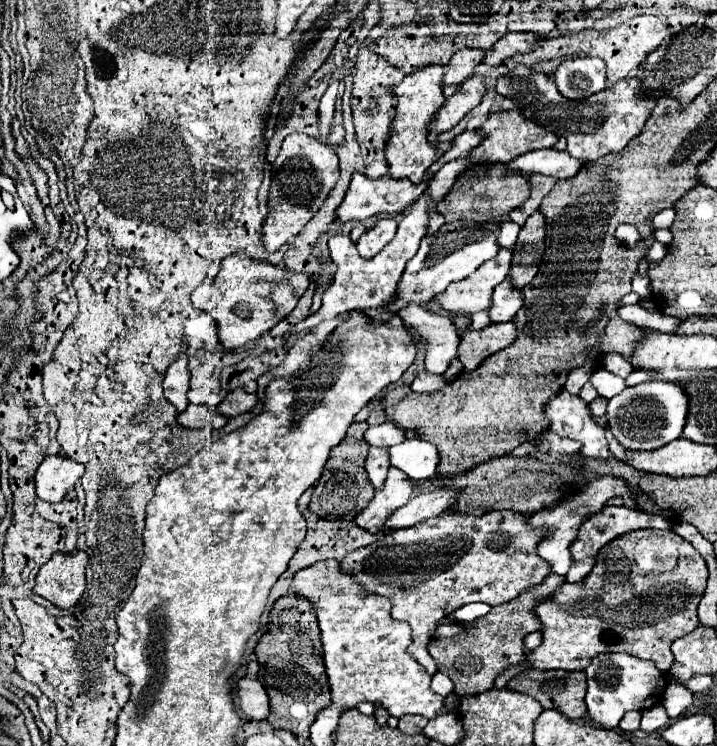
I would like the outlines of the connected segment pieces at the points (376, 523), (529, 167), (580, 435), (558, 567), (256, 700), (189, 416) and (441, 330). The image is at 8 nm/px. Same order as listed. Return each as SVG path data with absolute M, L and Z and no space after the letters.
M390 468L388 480L384 482L382 490L376 490L370 504L360 514L356 514L352 522L368 532L382 536L386 520L392 516L394 510L398 510L402 504L406 504L406 500L410 500L418 492L426 492L432 488L434 488L432 480L416 484L402 470Z
M542 148L532 150L528 154L518 156L510 164L506 164L508 170L516 170L522 174L544 174L554 178L572 178L582 168L582 162L574 160L566 150L558 152L554 148Z
M560 390L544 404L544 416L550 422L546 428L548 432L582 444L582 456L610 458L604 428L594 424L588 412L588 404L580 396L574 396L568 390Z
M588 476L588 486L576 492L570 492L558 506L542 510L534 516L530 516L530 524L534 524L536 528L548 528L550 534L546 538L542 538L542 542L538 544L538 556L542 556L550 566L554 574L566 574L570 570L570 544L574 542L574 536L578 536L578 526L582 524L582 520L588 514L598 512L610 498L620 496L624 500L626 508L636 508L636 502L630 498L630 492L626 490L624 482L620 478L614 476Z
M242 678L238 682L238 696L240 696L240 708L254 720L266 720L270 714L270 700L264 690L264 686L258 680Z
M190 404L186 412L178 414L178 422L184 428L206 428L206 426L222 428L228 422L228 418L218 414L216 410L210 410L206 404L198 404L198 406Z
M408 304L398 310L406 328L416 336L422 336L426 344L426 370L432 374L444 374L454 358L458 358L460 334L452 316L442 316L424 310L420 304Z

